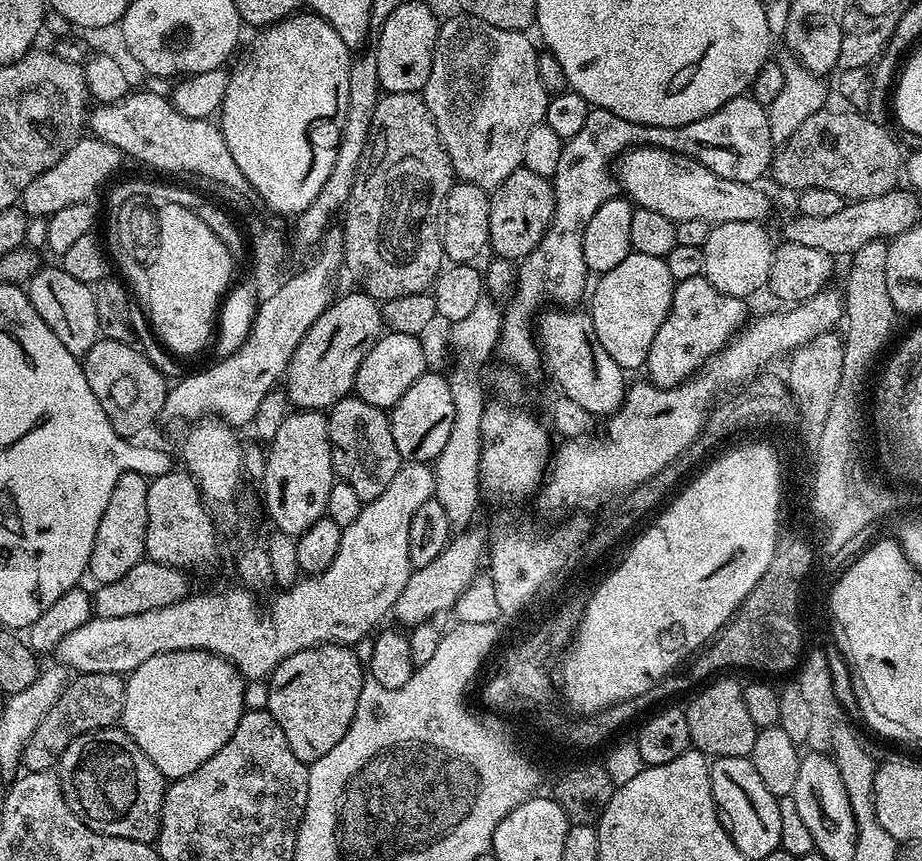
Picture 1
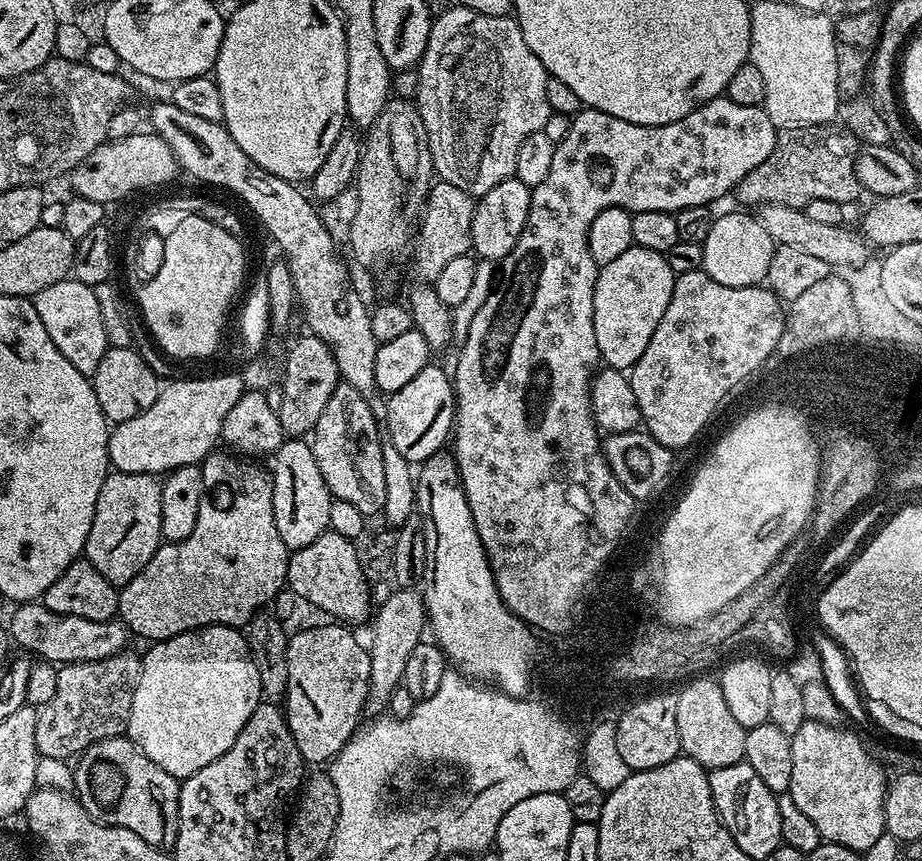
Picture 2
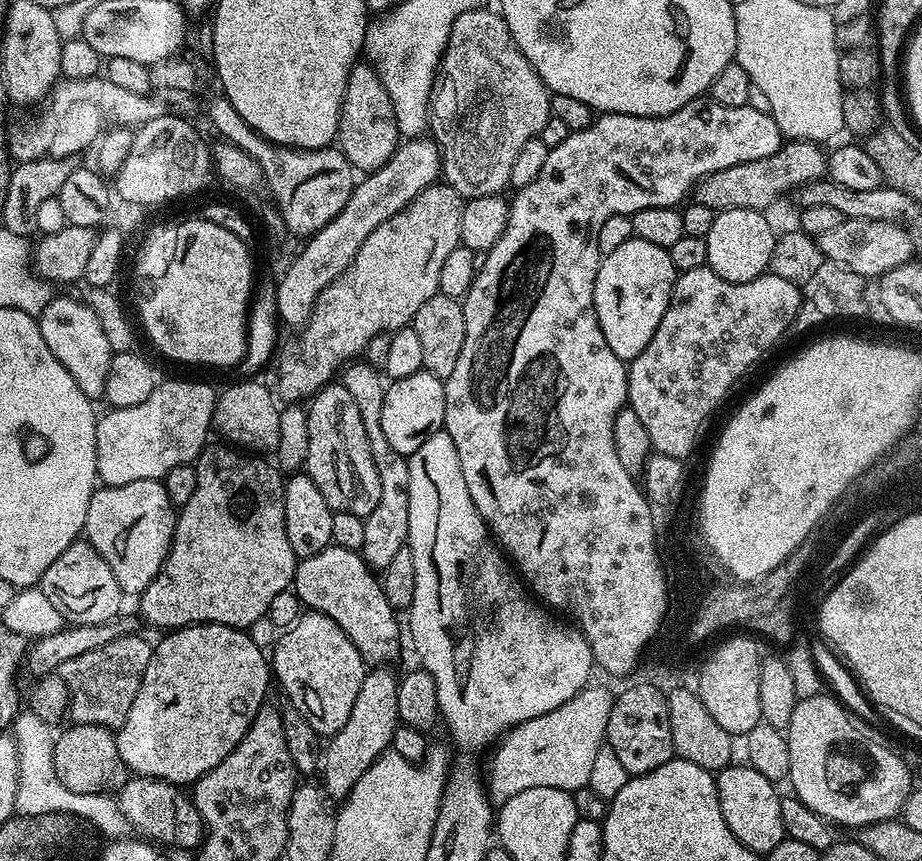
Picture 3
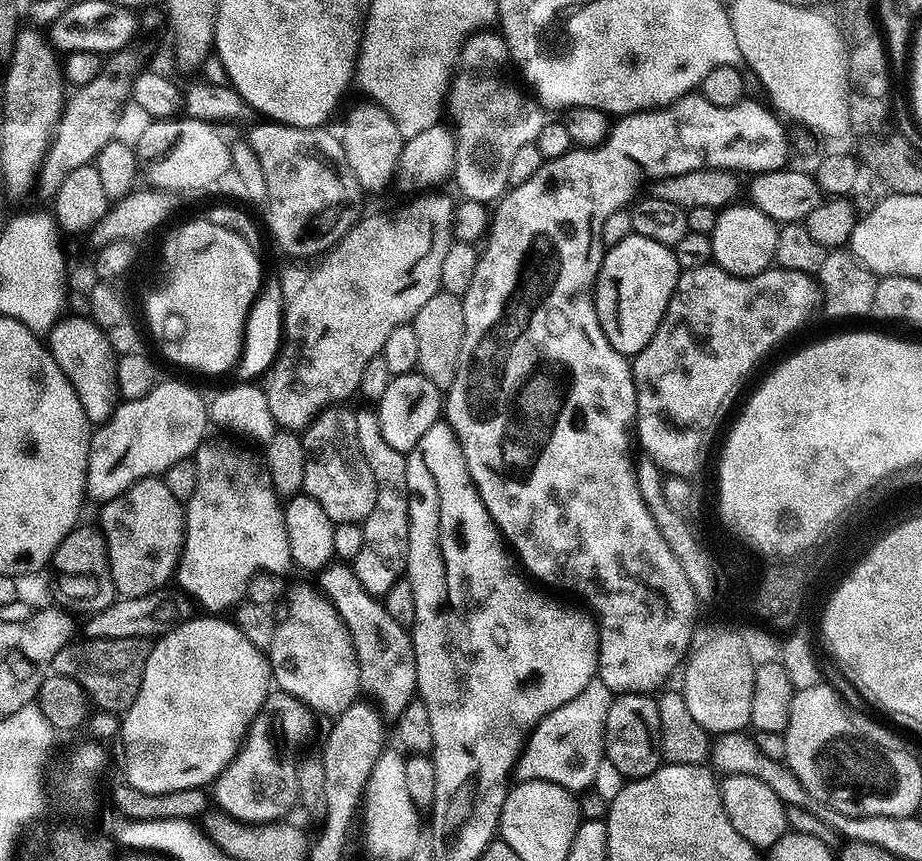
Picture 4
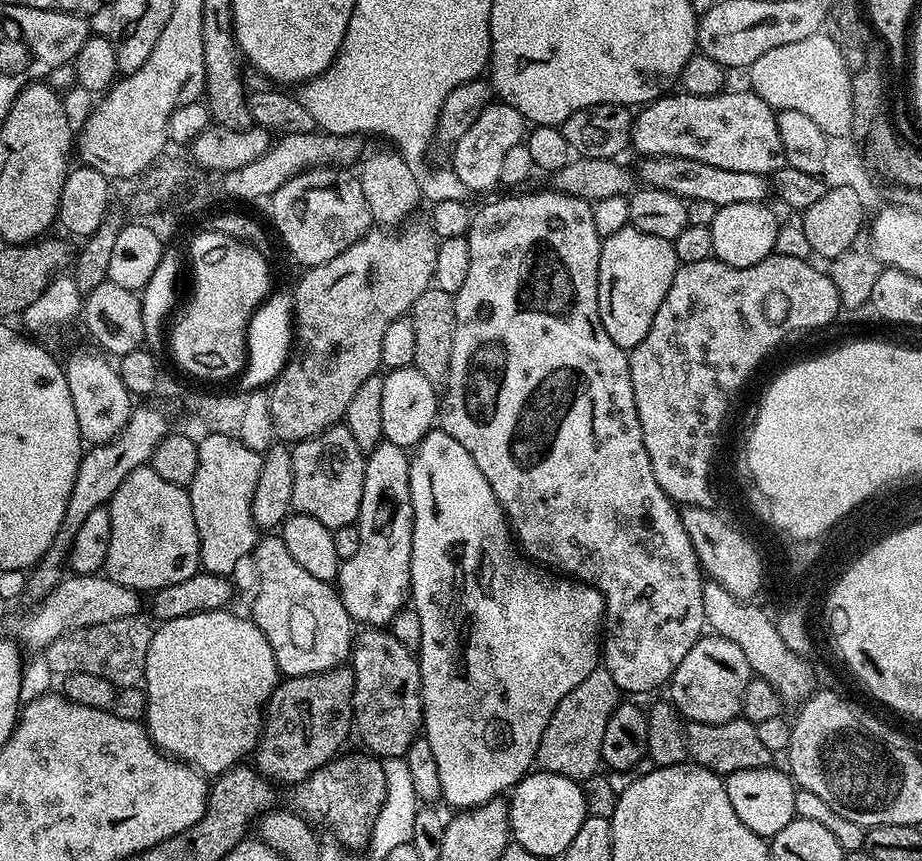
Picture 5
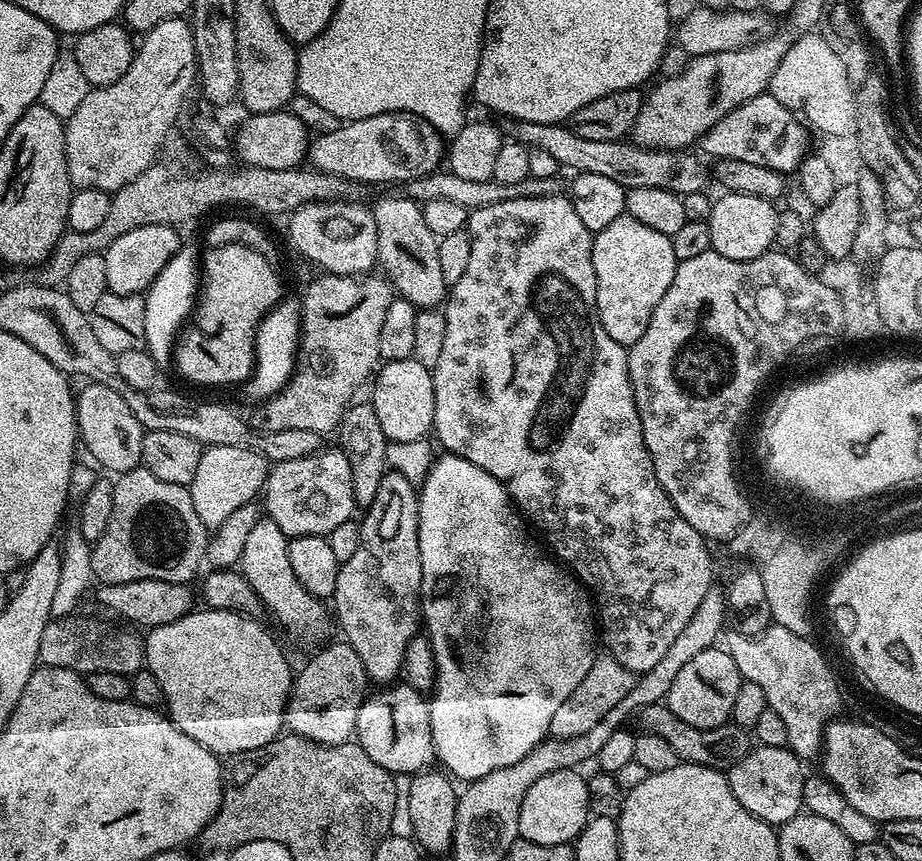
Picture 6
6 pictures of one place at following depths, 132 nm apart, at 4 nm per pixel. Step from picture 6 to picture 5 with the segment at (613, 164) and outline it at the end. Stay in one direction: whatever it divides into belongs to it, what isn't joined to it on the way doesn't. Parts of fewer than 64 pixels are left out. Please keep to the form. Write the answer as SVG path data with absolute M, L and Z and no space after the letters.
M649 156L639 161L638 180L641 185L661 188L675 196L683 196L685 201L714 202L716 208L725 208L734 202L767 201L770 184L765 177L742 170L722 170L722 166L706 166L702 162L677 156Z

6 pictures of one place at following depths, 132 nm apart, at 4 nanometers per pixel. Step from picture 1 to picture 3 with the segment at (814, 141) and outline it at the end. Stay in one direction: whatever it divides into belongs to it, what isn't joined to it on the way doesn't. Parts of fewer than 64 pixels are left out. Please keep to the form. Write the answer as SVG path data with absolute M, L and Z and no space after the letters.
M788 140L781 143L780 149L770 158L758 158L754 162L742 162L738 166L726 166L726 170L718 170L714 174L704 177L694 189L695 203L710 206L714 211L726 210L754 210L764 212L768 210L775 200L780 200L788 191L799 189L806 184L812 184L815 180L825 179L828 170L828 158L825 149L819 143L811 140Z

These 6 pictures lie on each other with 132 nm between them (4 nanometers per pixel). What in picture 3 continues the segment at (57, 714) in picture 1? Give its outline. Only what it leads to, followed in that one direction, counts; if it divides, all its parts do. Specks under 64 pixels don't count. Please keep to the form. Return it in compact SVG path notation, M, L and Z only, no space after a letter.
M117 634L106 646L98 646L98 650L86 650L78 658L66 658L58 671L62 682L66 682L66 690L70 690L67 719L72 724L92 723L119 730L126 722L126 714L130 714L130 706L134 706L134 698L138 698L138 686L142 686L142 674L150 666L153 647L151 639Z

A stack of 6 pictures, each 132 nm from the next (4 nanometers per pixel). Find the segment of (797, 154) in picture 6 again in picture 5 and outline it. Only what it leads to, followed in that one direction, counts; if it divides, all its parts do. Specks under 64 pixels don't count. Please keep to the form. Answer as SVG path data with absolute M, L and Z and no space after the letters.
M725 90L717 96L672 95L665 94L635 113L631 147L637 148L641 157L690 158L706 166L722 166L722 170L742 170L762 177L785 167L776 112L755 92Z

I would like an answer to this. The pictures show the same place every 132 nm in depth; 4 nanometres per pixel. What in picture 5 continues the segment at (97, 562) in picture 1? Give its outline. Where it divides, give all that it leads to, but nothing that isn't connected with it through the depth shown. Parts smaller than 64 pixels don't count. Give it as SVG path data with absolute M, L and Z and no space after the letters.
M153 468L130 470L107 505L110 514L110 550L102 569L118 586L151 594L160 588L186 582L200 566L200 539L187 488L166 482Z

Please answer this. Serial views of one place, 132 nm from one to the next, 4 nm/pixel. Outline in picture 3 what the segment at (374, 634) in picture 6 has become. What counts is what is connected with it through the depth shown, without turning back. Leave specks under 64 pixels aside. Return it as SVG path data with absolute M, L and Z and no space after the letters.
M360 362L349 363L343 369L342 383L354 397L354 402L358 406L358 414L362 414L362 426L366 426L366 438L370 442L370 454L374 458L374 470L378 470L378 486L382 486L382 494L378 494L378 506L374 506L374 510L370 510L370 514L364 517L366 542L362 549L362 555L369 568L383 570L386 566L390 566L390 561L398 555L398 550L405 548L408 542L408 531L410 530L410 466L408 465L408 457L398 454L398 450L394 450L394 446L390 446L390 441L386 439L386 434L382 431L382 402L384 401L386 384L381 373L367 362L356 363Z

